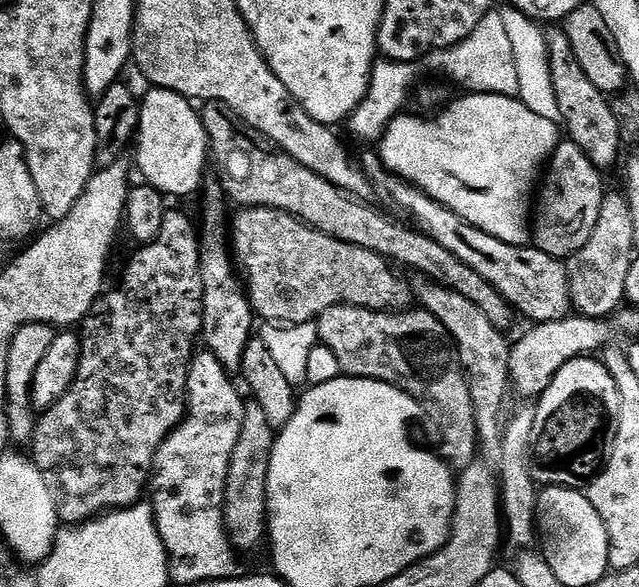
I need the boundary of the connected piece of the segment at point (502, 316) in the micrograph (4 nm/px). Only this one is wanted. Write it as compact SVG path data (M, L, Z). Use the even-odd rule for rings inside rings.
M206 102L200 107L199 113L209 137L212 161L217 161L217 166L221 169L219 178L223 189L232 201L234 198L238 202L238 207L266 206L282 210L335 240L374 250L398 267L418 270L436 285L446 286L448 290L467 296L467 300L479 307L497 330L509 332L512 328L513 318L515 319L512 304L499 296L499 292L495 292L495 288L491 288L491 284L483 280L483 276L479 276L475 268L467 268L467 264L463 264L459 256L447 252L447 248L443 248L439 240L431 240L431 236L410 225L392 222L387 215L380 214L375 207L369 206L373 204L368 201L352 198L347 192L335 188L335 184L327 184L323 176L315 176L311 168L303 168L303 164L291 160L287 152L280 150L274 142L268 142L223 103Z

